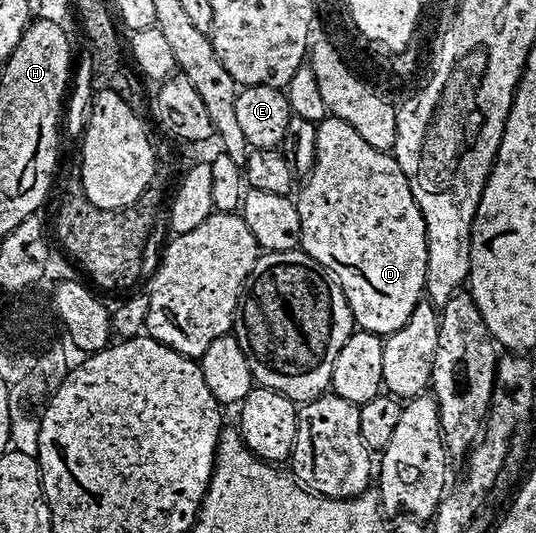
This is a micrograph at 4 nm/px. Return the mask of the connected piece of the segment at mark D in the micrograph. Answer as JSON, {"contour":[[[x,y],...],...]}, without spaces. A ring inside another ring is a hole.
{"contour":[[[326,117],[317,124],[315,165],[302,183],[305,184],[302,187],[300,184],[295,195],[301,222],[300,250],[306,251],[341,286],[354,324],[360,330],[384,337],[403,329],[407,317],[415,313],[415,305],[422,302],[427,277],[423,213],[419,213],[419,205],[411,193],[411,185],[407,185],[407,177],[403,177],[403,169],[399,169],[390,152],[367,145],[347,121]]]}

